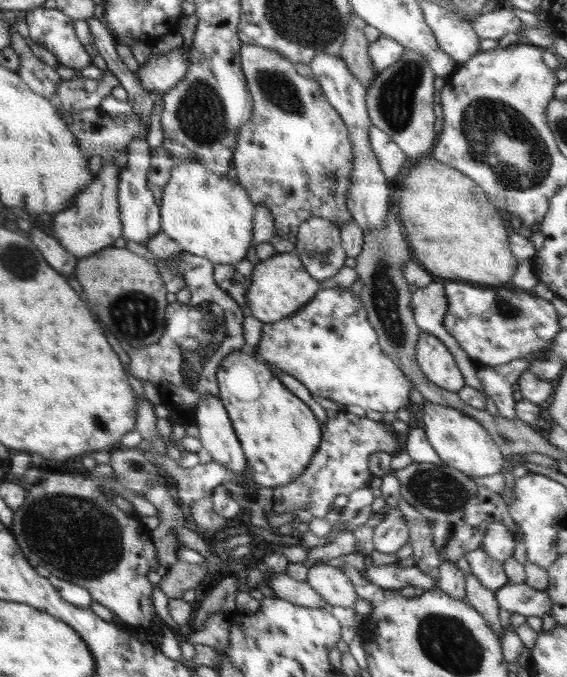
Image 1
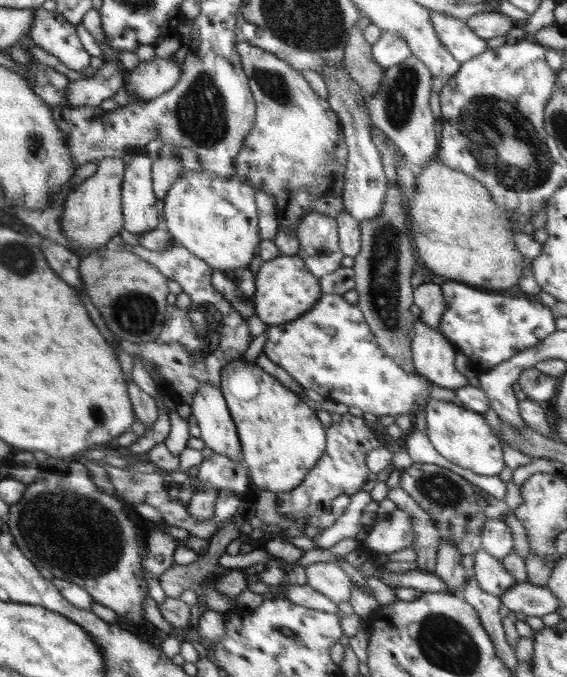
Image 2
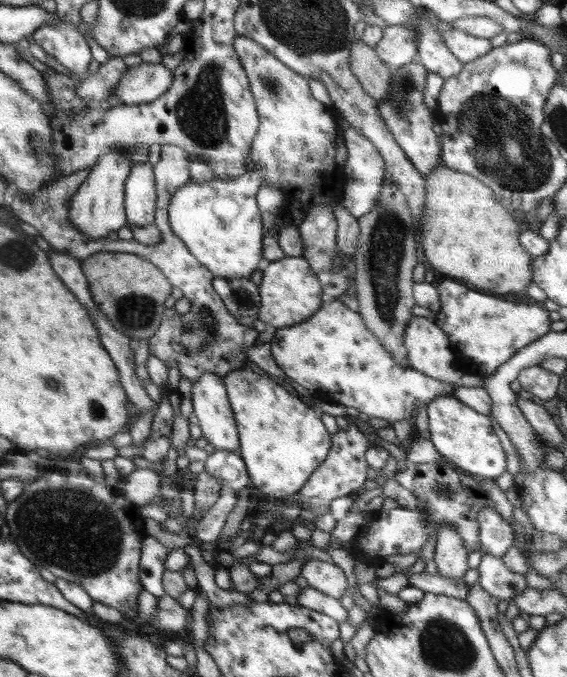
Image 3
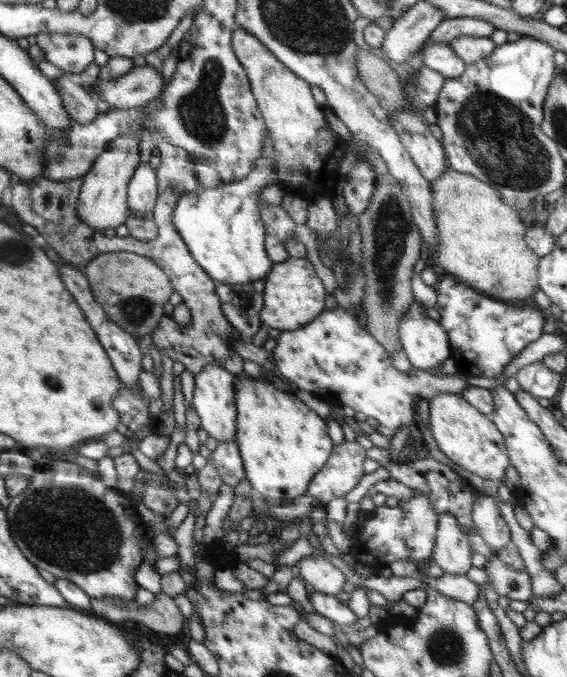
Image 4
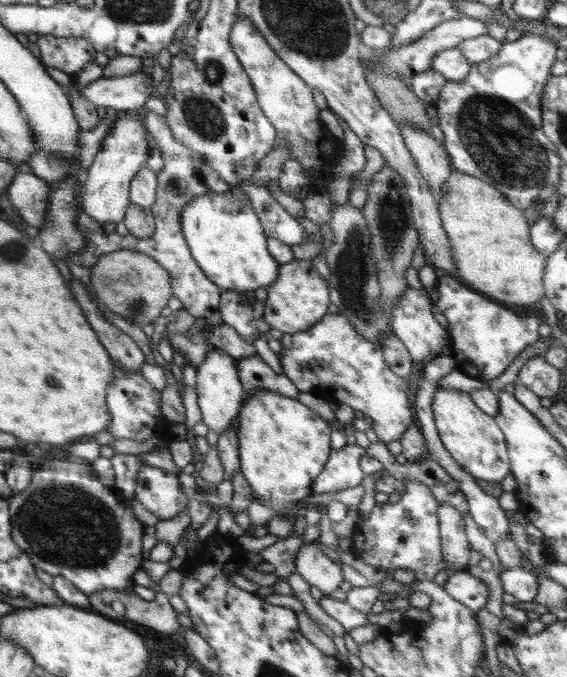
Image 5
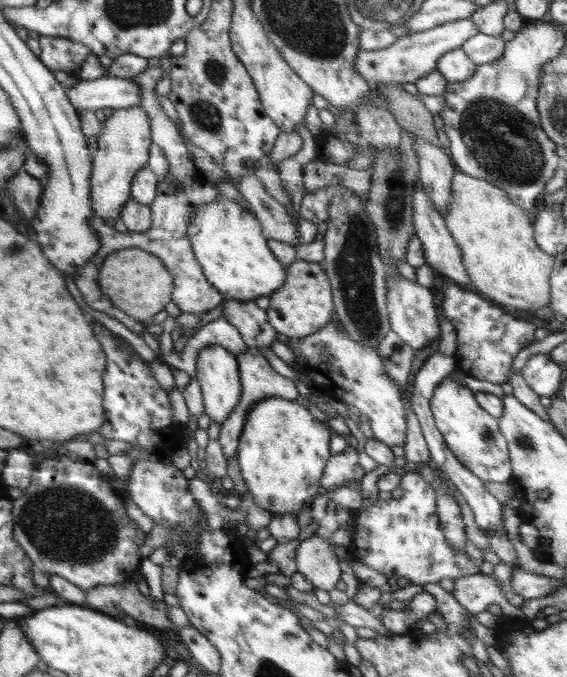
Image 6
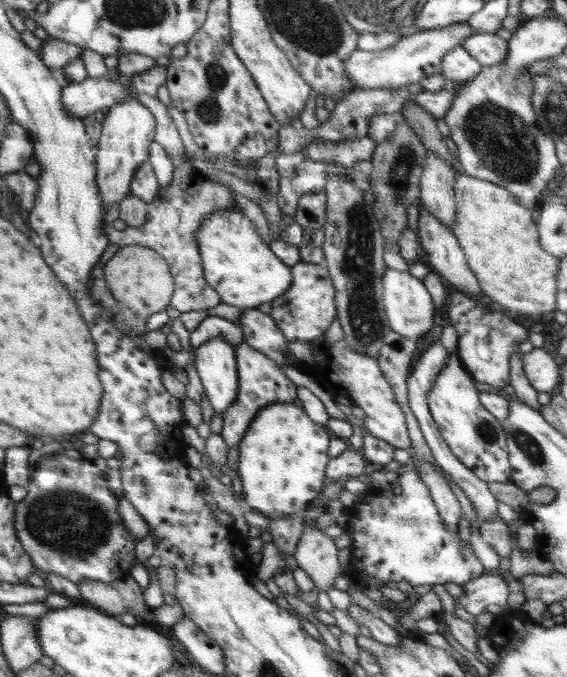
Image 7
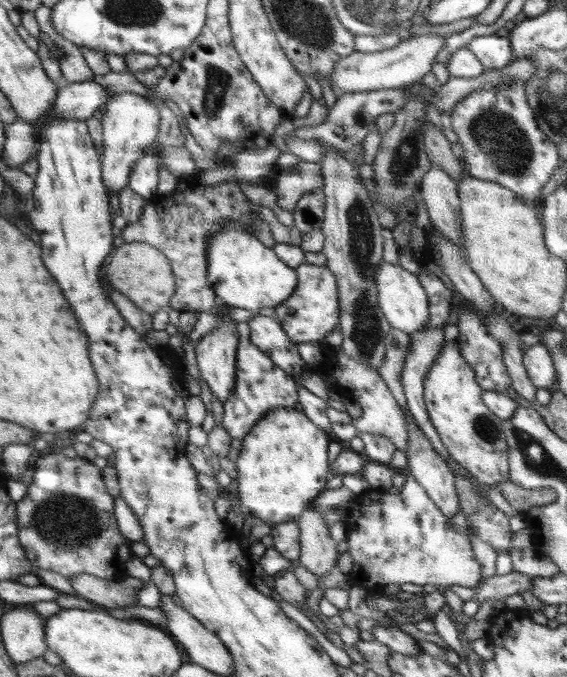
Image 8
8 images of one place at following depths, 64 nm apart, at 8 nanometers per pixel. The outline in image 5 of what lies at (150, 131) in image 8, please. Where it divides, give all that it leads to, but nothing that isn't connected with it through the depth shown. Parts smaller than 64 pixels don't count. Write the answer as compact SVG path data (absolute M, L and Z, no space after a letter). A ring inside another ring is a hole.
M135 110L118 113L110 133L102 141L102 148L96 153L92 165L84 175L82 212L98 223L113 222L117 225L122 222L130 205L129 190L132 178L147 164L148 158L146 127L140 116Z

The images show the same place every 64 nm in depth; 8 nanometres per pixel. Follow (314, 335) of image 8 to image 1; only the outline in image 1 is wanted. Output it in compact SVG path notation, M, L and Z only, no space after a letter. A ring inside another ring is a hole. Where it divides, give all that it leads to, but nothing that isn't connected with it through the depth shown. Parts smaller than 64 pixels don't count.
M294 252L277 253L253 266L250 276L250 288L246 290L246 300L249 314L263 323L274 323L282 318L292 317L298 313L314 294L322 288L322 282L316 280L306 272L300 257Z

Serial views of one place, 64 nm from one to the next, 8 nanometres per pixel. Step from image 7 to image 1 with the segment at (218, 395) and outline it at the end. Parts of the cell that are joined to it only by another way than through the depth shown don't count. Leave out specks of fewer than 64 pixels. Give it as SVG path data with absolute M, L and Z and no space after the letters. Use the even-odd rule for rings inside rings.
M216 395L202 397L202 401L198 401L198 405L196 405L194 422L199 428L198 440L200 440L202 447L208 450L212 460L222 463L234 475L240 475L245 485L246 457L244 456L242 445L234 432L232 421L228 417L228 411L226 411L222 399L219 396L216 397Z

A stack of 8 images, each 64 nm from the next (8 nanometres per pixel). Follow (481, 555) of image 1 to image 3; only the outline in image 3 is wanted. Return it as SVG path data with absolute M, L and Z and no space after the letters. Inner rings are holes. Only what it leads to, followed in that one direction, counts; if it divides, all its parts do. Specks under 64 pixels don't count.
M482 554L482 562L477 570L480 574L479 586L499 600L510 600L527 590L527 579L504 565L500 557Z

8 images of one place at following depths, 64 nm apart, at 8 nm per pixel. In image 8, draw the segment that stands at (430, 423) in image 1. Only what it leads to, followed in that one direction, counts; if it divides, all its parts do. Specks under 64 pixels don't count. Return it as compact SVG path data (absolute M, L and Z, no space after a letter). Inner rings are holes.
M457 341L442 343L442 349L430 365L424 382L424 404L430 422L434 424L448 456L464 466L477 482L492 486L509 480L509 456L503 431L504 420L484 404L483 391L472 365L462 357Z

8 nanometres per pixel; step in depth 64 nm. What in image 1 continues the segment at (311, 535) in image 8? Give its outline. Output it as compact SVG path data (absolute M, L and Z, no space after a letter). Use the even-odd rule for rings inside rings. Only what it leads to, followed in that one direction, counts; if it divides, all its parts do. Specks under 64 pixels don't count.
M316 563L309 568L305 582L314 588L330 607L336 605L354 608L358 596L350 578L339 568Z

